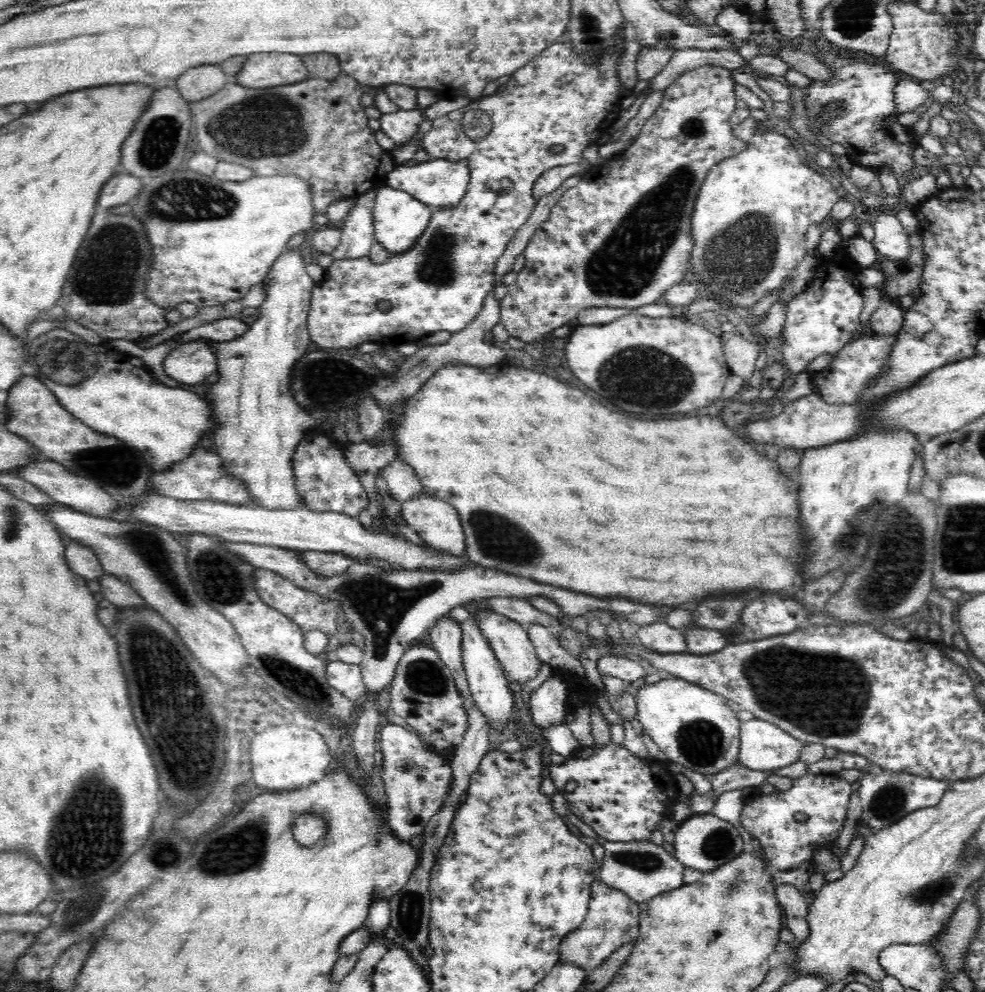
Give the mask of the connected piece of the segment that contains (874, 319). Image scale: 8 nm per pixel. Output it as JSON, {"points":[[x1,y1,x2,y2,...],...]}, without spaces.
{"points":[[883,297,877,309,868,321,873,333,878,335,896,335,902,328,905,309,900,307,898,299]]}

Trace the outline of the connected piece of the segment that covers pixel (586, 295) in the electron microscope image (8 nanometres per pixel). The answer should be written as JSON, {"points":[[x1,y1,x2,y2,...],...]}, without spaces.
{"points":[[704,64,695,70,681,75,669,88,655,113,643,124,639,134,633,139,634,143,624,151,614,155,600,165,590,165,584,172,580,182,574,188,566,190,560,200,551,208,550,216,535,230,526,245,523,255,525,264,518,274,516,281,510,284,509,291,500,300,500,322,506,327,510,336,519,338,525,343,543,342,550,338,549,334,555,328,564,326,578,316,583,308,618,307,640,308,647,304,656,303,666,290,679,284,684,274,690,269,689,256,694,243,691,237,691,216,695,202,699,196,702,183,705,181,709,170,726,158,734,157,747,150,747,142,742,142,734,135,734,125,729,121,735,111,737,96,734,88,736,83,732,79,732,70,722,66]]}

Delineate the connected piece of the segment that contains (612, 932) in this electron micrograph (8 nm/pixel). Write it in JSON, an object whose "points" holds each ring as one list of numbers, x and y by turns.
{"points":[[601,880,592,882,589,911,582,924,560,943,557,950,559,962,575,962,588,973,595,970,618,948,638,938,640,917,638,903,626,893,606,886]]}

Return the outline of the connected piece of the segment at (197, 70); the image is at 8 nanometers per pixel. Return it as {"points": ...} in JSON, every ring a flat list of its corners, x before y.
{"points":[[205,65,190,68,176,79,176,89,180,91,180,96,186,102,208,98,231,82,231,78,219,65]]}

